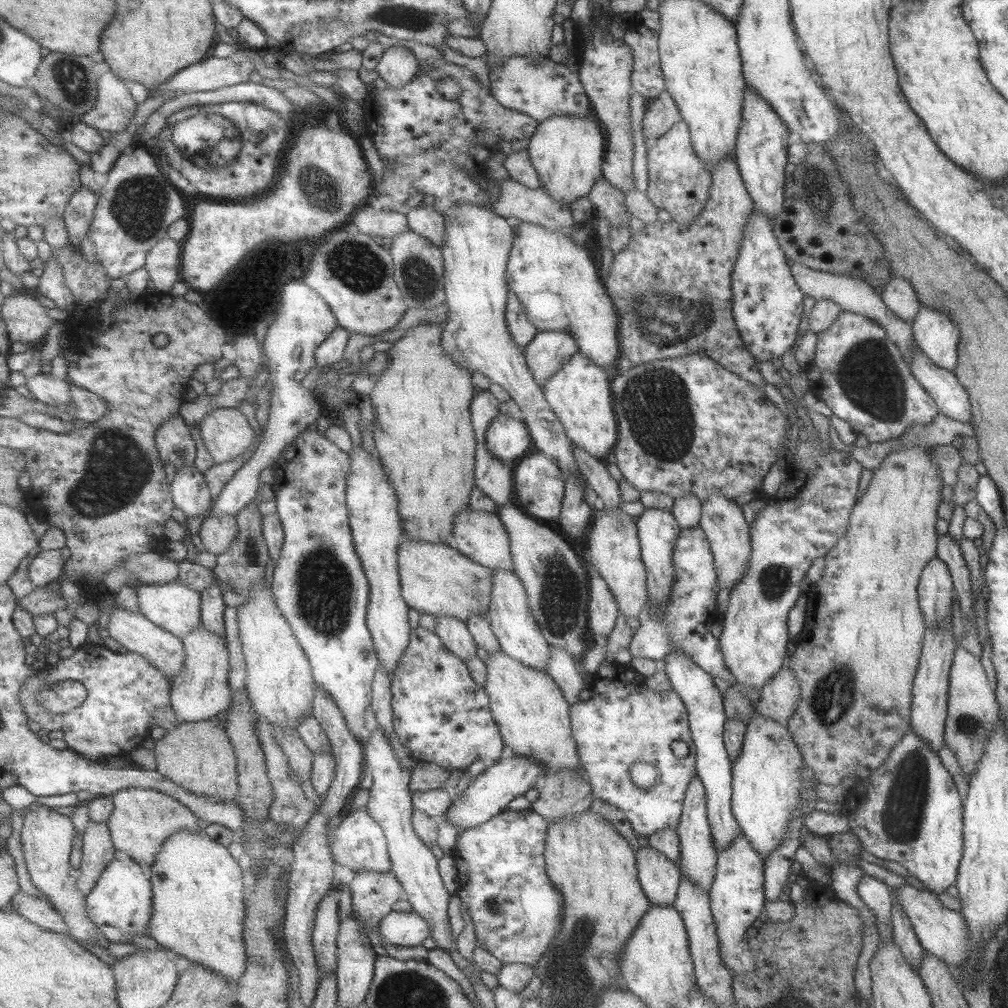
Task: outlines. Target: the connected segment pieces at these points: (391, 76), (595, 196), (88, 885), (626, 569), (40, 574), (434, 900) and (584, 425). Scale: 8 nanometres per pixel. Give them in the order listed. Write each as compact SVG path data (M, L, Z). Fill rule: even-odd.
M394 47L387 50L377 71L389 83L391 90L402 89L417 79L420 65L420 60L408 47Z
M602 176L588 196L594 206L593 217L602 216L608 220L609 226L617 226L617 228L630 226L631 214L625 205L624 196L625 194L618 190L618 187L612 186Z
M90 821L84 834L84 859L79 871L82 892L88 896L113 860L121 855L109 821Z
M602 505L596 508L588 534L587 562L602 574L610 592L617 600L618 608L627 618L639 618L643 608L649 604L647 592L647 570L642 561L641 538L634 517L624 513L619 505L616 511L606 511Z
M42 549L30 564L31 583L37 588L48 587L52 582L58 581L64 576L68 559L68 551Z
M379 726L378 730L373 732L371 740L365 743L368 766L375 774L375 785L372 787L372 796L367 807L373 817L385 828L389 838L394 871L403 882L408 899L415 906L415 912L420 913L432 925L432 937L438 941L439 948L453 957L455 964L474 984L475 964L463 955L458 939L452 932L450 898L455 893L450 892L444 884L444 878L440 874L440 857L436 856L434 849L430 848L415 831L416 805L414 805L414 790L411 787L414 772L407 770L401 763L390 739L386 736L384 729Z
M578 353L544 386L550 404L558 416L561 416L573 444L601 460L610 454L612 446L619 440L620 425L616 422L616 410L612 410L613 392L610 392L610 378L612 370L604 372L593 360Z

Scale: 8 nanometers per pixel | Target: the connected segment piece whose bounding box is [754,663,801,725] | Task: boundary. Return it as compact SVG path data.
M785 663L783 669L761 688L759 699L754 704L755 712L787 725L800 697L799 682Z

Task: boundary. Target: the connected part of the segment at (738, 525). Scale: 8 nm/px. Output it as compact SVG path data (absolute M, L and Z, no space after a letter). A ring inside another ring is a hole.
M713 494L702 505L700 525L713 553L718 586L731 591L747 572L752 553L750 526L744 517L742 505L728 500L723 494Z

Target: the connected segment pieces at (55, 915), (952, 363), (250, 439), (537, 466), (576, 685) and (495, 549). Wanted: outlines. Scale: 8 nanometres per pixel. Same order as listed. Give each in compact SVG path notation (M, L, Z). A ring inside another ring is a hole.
M20 891L14 898L14 910L26 915L36 924L41 924L54 932L68 933L71 935L70 927L66 919L52 902L47 902L40 897L32 896Z
M922 304L912 323L913 339L923 355L938 368L954 372L957 367L959 328L953 323L953 320L946 313L940 313L938 309L932 309L931 306L926 307L925 304Z
M220 405L203 422L202 435L216 464L240 457L256 440L248 416L240 407Z
M538 452L536 456L526 456L516 467L515 486L519 492L521 504L528 514L537 518L562 517L567 495L567 480L563 468L552 462L546 454Z
M552 644L552 659L550 659L548 672L558 681L567 699L573 705L581 701L580 692L585 688L584 676L574 653L570 654L566 649L554 647Z
M472 506L460 513L454 527L454 535L450 540L450 546L466 554L471 560L478 561L487 567L504 570L516 570L512 552L512 537L502 517L498 513L476 511Z

